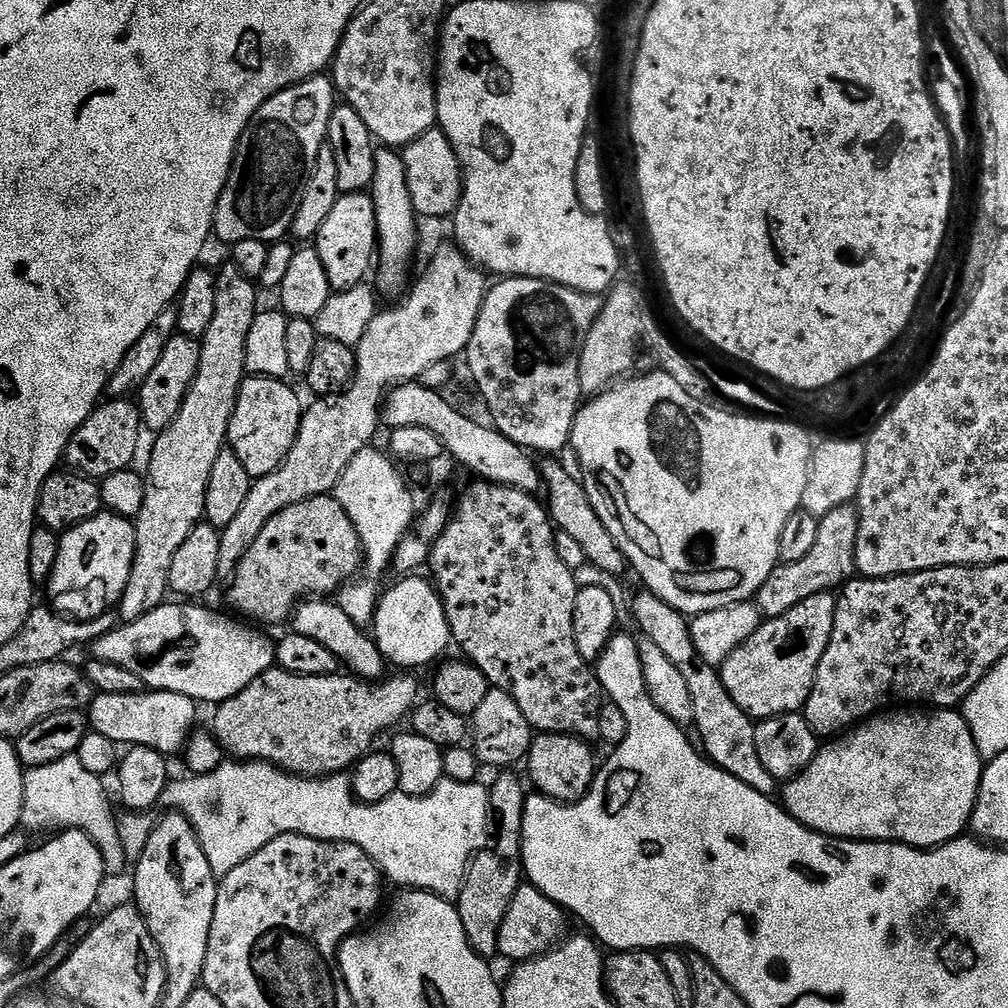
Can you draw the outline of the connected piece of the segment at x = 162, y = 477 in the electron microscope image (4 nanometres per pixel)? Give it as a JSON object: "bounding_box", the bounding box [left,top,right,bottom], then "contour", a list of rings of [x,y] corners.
{"bounding_box":[118,266,258,622],"contour":[[[235,266],[219,269],[216,277],[218,295],[214,302],[214,318],[210,321],[210,330],[200,340],[200,361],[198,374],[182,402],[182,410],[166,426],[166,430],[155,437],[156,445],[152,448],[152,457],[148,460],[146,471],[146,502],[142,502],[142,510],[134,518],[136,530],[136,549],[134,562],[130,566],[130,578],[126,582],[126,590],[118,605],[118,616],[127,622],[142,618],[159,604],[165,603],[170,589],[170,566],[174,566],[174,554],[182,547],[182,542],[190,538],[190,530],[204,520],[206,506],[206,486],[210,486],[210,470],[214,470],[214,462],[218,454],[226,447],[228,423],[234,414],[236,399],[240,393],[242,382],[246,378],[246,338],[250,338],[250,326],[254,326],[254,318],[258,311],[256,292],[258,288],[253,281],[242,275]]]}

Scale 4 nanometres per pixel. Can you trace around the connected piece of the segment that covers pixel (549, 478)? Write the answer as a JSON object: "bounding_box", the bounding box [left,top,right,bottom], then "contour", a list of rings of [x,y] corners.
{"bounding_box":[538,458,630,578],"contour":[[[544,458],[538,464],[543,483],[546,485],[546,492],[548,488],[546,507],[553,525],[559,531],[572,535],[582,545],[588,563],[598,566],[598,570],[606,570],[606,574],[617,578],[623,577],[623,572],[627,573],[630,565],[624,552],[618,546],[618,542],[614,542],[614,534],[610,534],[610,530],[606,530],[602,518],[598,518],[598,513],[595,512],[594,506],[590,506],[590,498],[586,494],[583,483],[575,475],[572,477],[556,460],[559,459]]]}

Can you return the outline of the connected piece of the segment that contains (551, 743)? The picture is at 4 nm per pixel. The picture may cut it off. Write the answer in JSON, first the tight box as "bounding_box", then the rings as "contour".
{"bounding_box":[526,732,598,804],"contour":[[[545,732],[537,735],[532,742],[532,748],[526,757],[528,764],[527,779],[537,793],[548,796],[558,804],[575,804],[577,800],[587,797],[592,789],[592,779],[598,771],[598,759],[592,753],[593,745],[577,736],[567,736],[561,732]]]}

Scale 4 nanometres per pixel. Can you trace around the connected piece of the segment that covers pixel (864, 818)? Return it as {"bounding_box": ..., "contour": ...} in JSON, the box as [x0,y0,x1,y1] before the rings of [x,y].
{"bounding_box":[782,710,985,848],"contour":[[[888,710],[877,714],[853,727],[847,734],[833,739],[817,751],[815,758],[806,766],[802,774],[783,785],[784,800],[782,807],[790,813],[802,826],[811,832],[820,832],[823,836],[833,836],[835,840],[874,840],[893,844],[908,844],[911,848],[937,848],[947,840],[955,840],[965,835],[969,827],[972,811],[978,798],[980,779],[984,773],[985,761],[978,754],[978,746],[974,746],[974,734],[970,734],[970,726],[966,726],[963,715],[956,710]]]}

